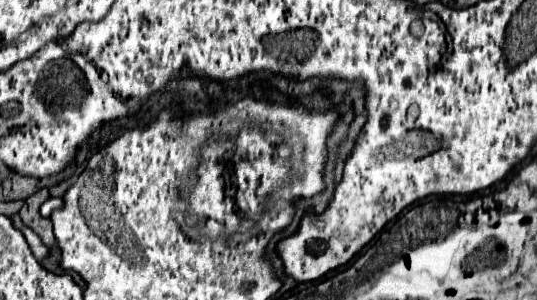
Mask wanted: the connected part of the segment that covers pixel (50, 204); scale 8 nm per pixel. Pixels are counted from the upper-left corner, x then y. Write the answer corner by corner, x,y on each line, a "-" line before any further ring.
51,197
46,200
40,207
40,214
42,217
49,217
53,210
62,208
64,202
60,197

